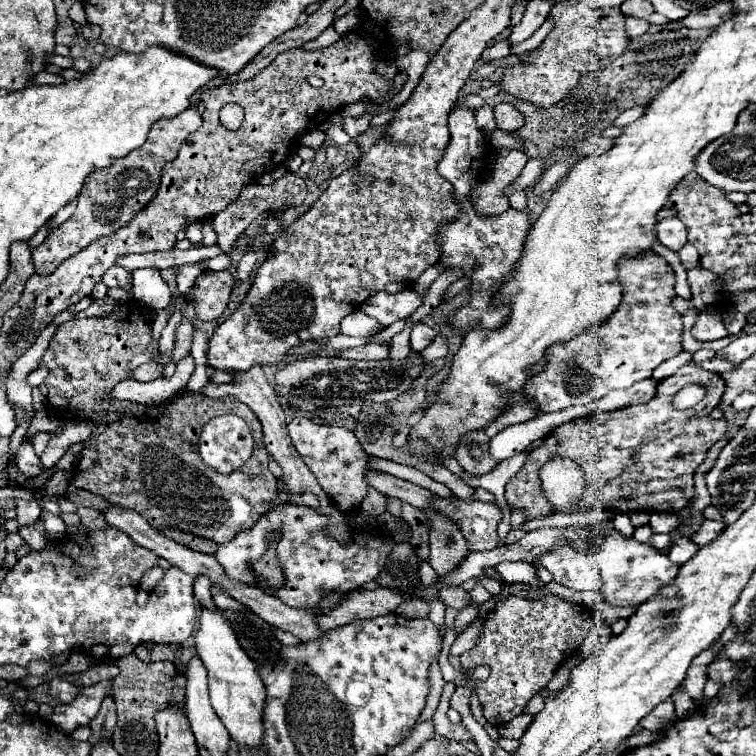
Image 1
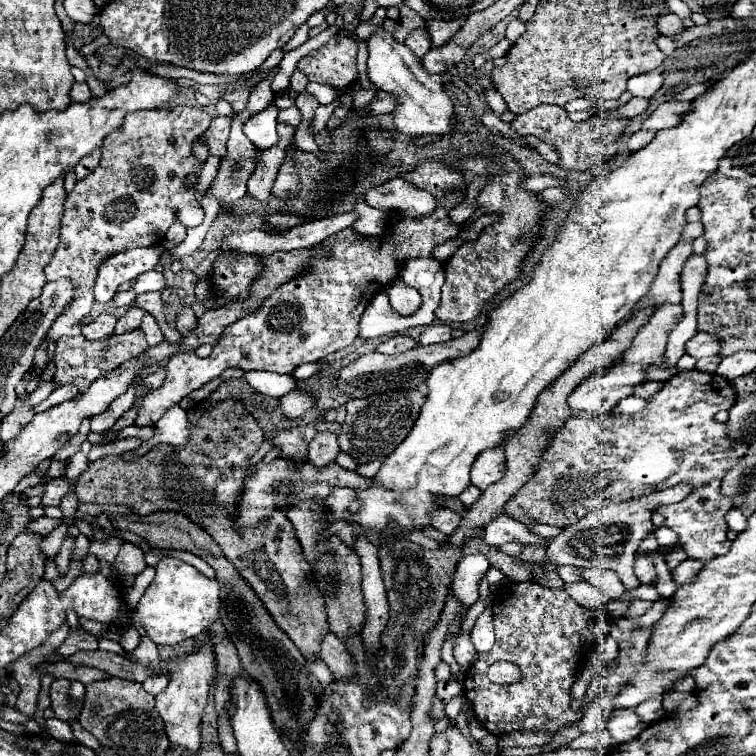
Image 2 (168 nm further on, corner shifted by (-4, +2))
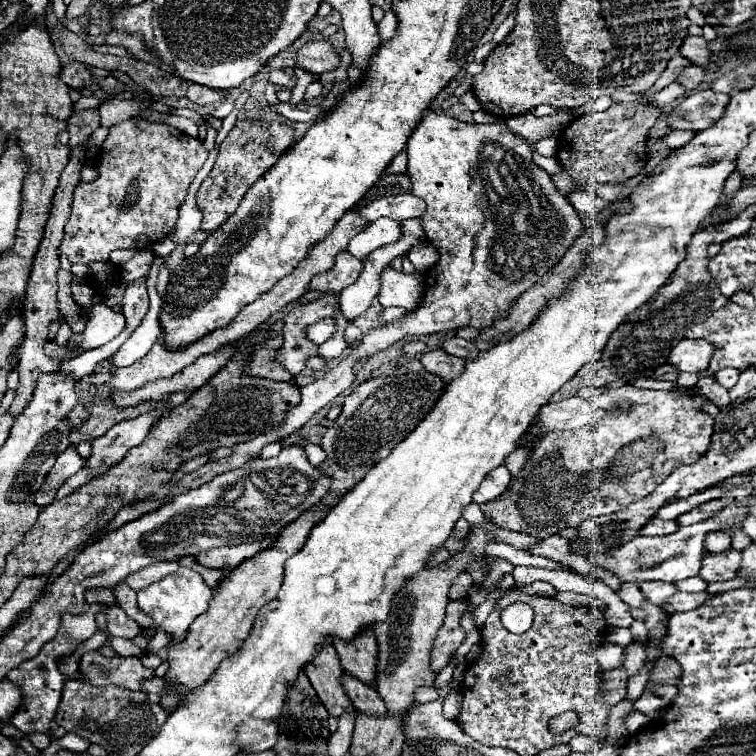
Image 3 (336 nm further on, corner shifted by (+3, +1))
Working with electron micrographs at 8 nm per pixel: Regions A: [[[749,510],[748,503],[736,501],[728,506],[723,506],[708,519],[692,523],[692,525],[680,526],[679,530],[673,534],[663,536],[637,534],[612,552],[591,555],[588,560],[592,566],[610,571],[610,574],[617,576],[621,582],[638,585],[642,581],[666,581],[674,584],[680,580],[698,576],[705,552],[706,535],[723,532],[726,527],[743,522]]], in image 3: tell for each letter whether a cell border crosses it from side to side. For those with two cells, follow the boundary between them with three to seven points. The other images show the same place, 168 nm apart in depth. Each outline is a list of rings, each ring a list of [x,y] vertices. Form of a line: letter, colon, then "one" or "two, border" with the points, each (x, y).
A: one

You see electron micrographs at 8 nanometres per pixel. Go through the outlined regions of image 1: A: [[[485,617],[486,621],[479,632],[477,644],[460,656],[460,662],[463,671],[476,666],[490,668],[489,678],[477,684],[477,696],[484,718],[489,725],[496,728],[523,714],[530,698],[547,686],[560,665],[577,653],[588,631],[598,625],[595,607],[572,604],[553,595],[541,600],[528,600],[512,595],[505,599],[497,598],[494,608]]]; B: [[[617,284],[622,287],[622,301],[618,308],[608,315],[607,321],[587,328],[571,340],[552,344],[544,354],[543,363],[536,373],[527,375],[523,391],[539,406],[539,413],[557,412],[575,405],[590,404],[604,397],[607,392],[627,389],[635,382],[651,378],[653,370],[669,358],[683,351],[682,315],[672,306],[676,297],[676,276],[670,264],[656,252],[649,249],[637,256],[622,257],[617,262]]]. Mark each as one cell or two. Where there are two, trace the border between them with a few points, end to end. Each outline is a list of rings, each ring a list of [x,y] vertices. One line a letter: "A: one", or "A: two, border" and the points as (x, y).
A: one
B: one

